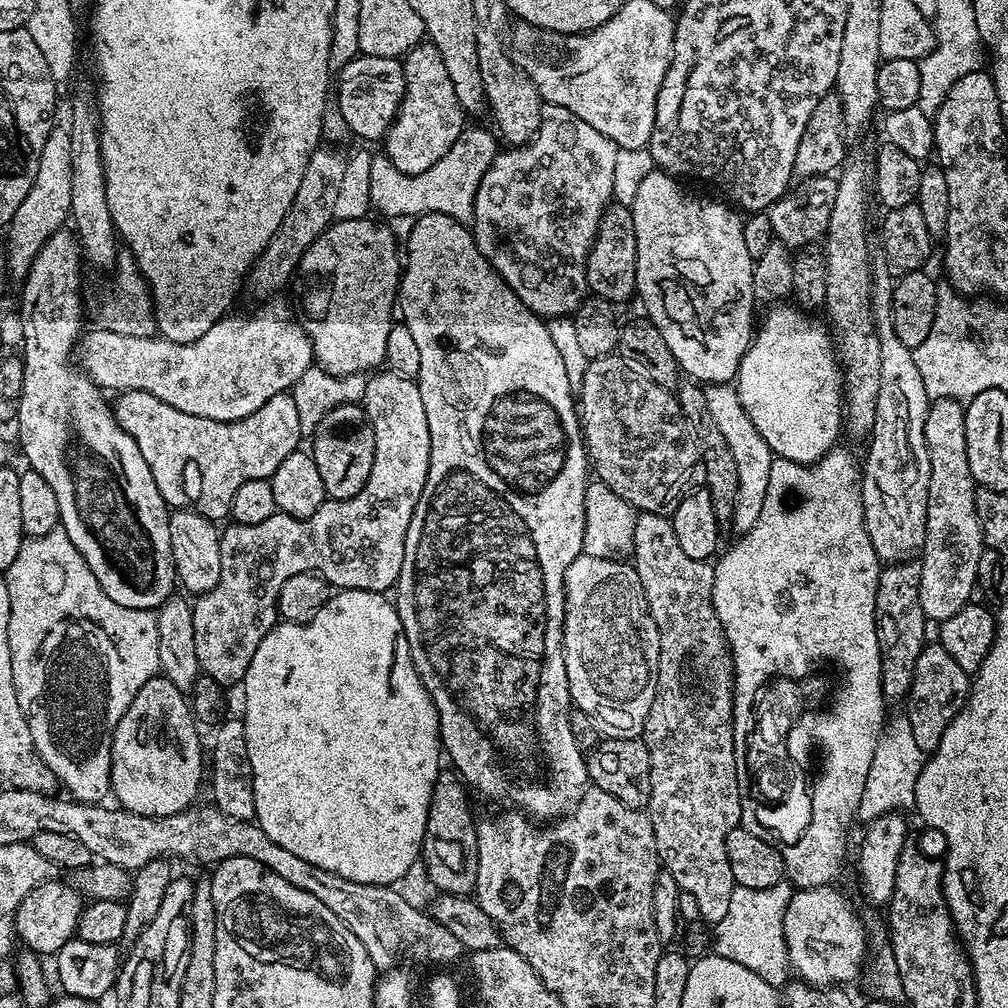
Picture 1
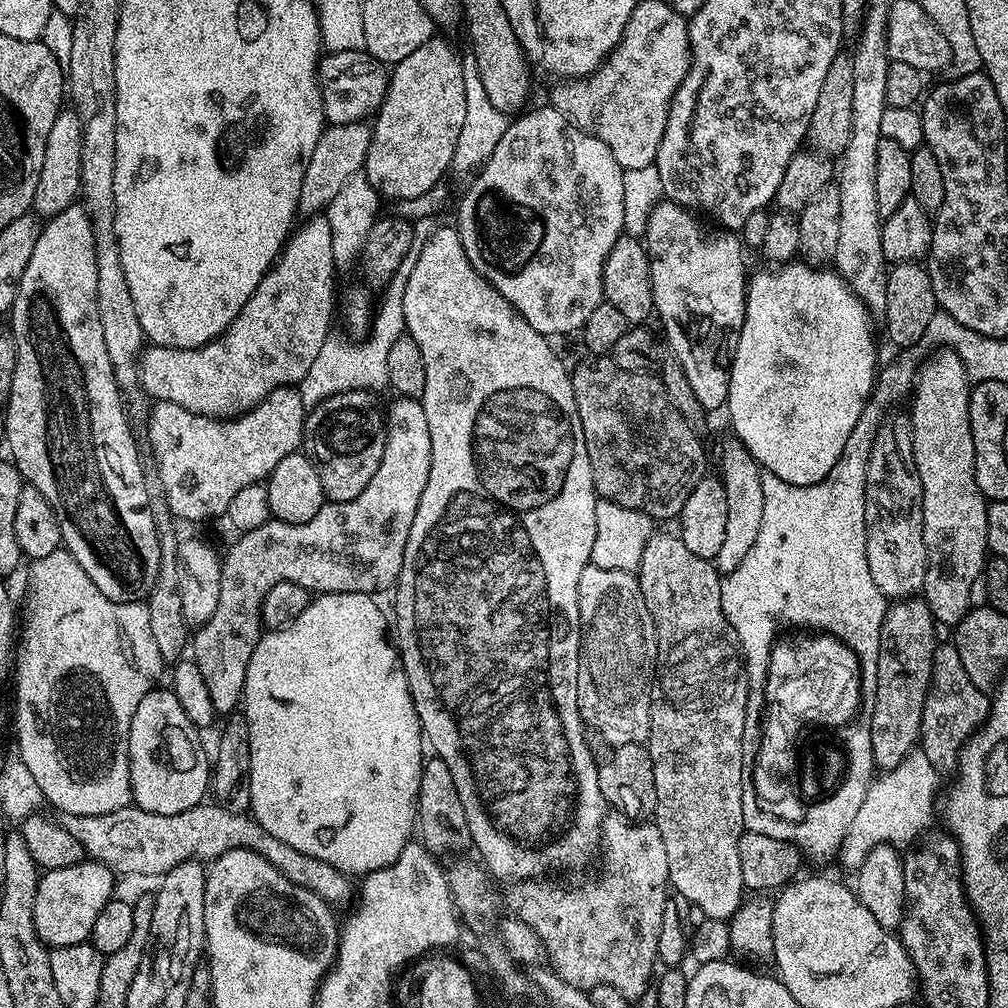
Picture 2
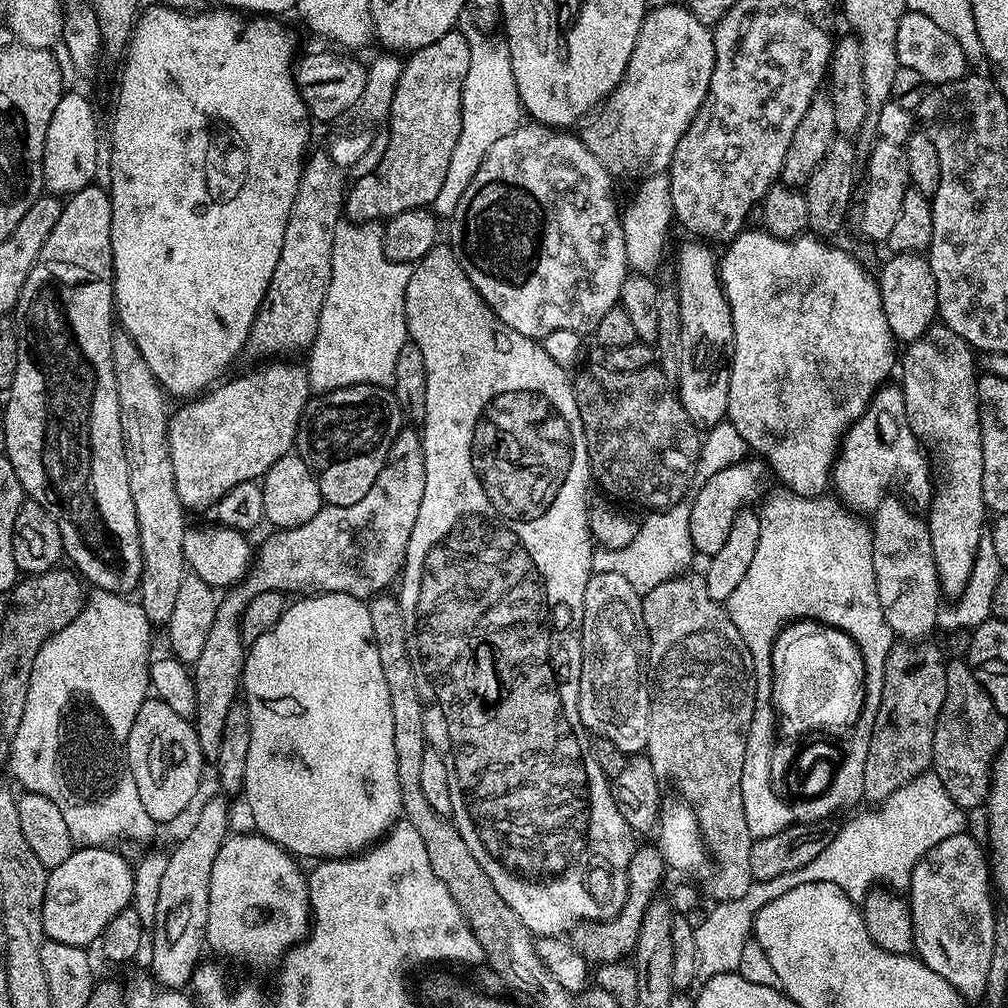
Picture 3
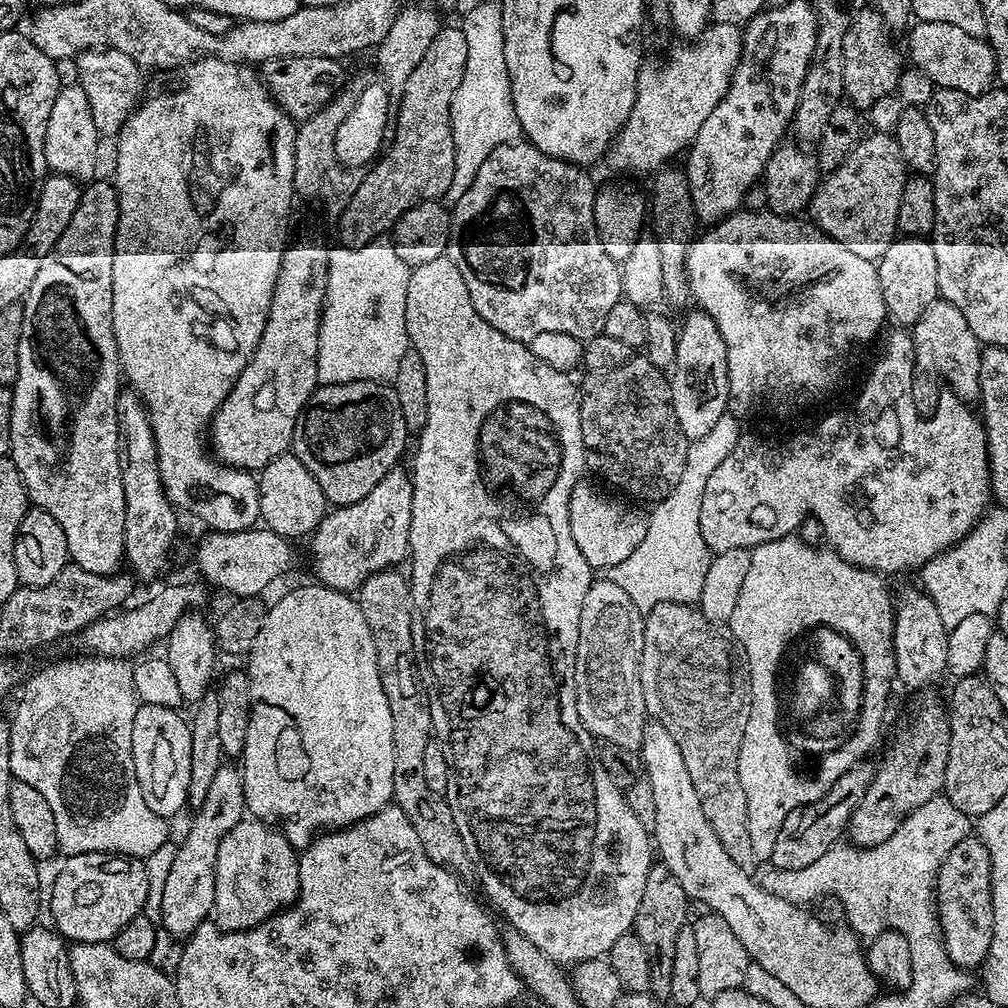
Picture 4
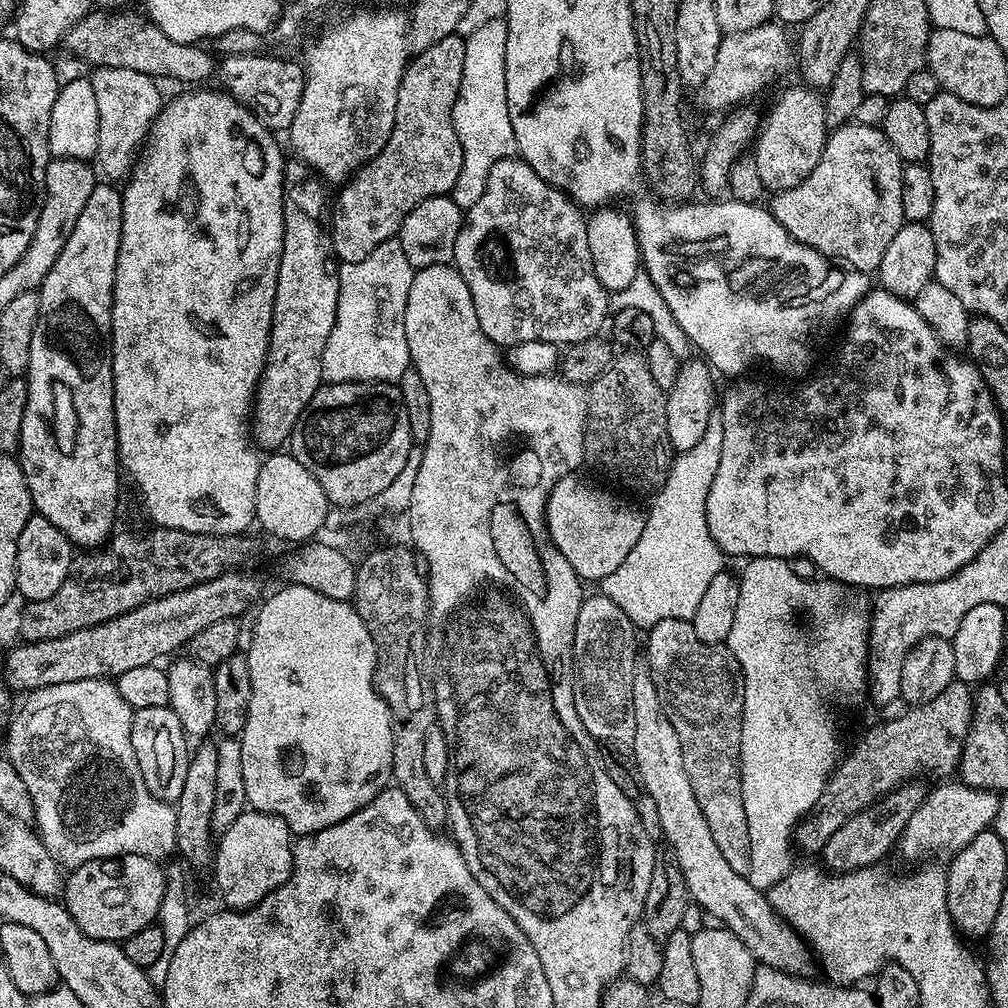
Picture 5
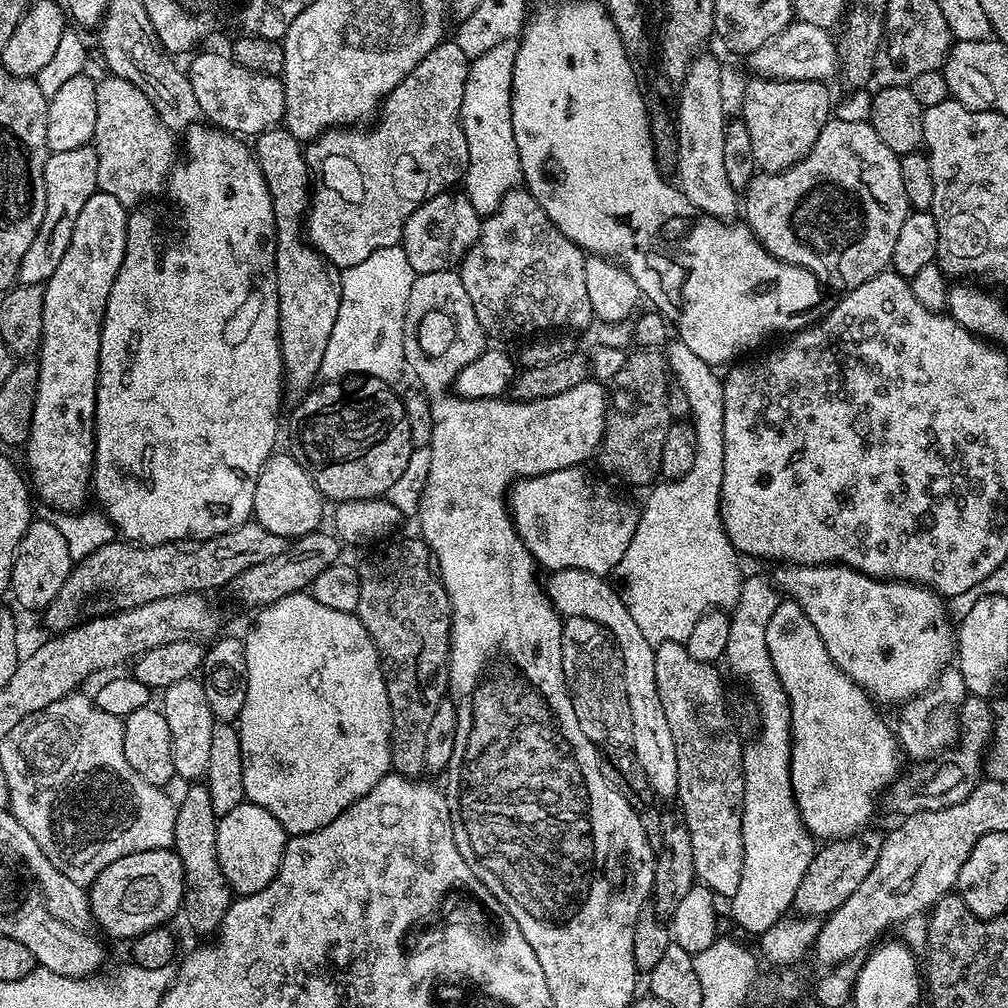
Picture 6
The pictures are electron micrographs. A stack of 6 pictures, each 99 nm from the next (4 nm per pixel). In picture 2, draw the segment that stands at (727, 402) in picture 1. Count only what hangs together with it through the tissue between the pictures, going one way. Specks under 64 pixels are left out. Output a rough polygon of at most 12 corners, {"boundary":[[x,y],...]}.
{"boundary":[[737,439],[725,442],[718,475],[726,535],[714,561],[733,572],[762,526],[761,471]]}

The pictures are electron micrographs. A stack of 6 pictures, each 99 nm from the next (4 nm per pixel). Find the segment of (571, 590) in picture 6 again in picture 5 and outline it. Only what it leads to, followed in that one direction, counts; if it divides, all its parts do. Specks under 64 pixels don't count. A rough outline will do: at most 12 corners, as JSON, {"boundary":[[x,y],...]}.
{"boundary":[[647,667],[632,679],[634,771],[687,895],[780,970],[802,940],[730,870],[690,790]]}

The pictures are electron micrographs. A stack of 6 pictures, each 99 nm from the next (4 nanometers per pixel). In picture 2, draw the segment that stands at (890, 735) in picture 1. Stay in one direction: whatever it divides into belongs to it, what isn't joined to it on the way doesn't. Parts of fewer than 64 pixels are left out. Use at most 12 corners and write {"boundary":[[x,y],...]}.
{"boundary":[[919,748],[869,786],[838,860],[932,826],[940,774]]}

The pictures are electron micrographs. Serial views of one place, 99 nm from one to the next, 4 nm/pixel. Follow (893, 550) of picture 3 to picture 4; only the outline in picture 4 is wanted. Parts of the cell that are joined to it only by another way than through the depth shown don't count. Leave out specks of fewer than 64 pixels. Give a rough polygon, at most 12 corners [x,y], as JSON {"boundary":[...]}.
{"boundary":[[919,587],[894,600],[899,683],[946,672],[948,629]]}

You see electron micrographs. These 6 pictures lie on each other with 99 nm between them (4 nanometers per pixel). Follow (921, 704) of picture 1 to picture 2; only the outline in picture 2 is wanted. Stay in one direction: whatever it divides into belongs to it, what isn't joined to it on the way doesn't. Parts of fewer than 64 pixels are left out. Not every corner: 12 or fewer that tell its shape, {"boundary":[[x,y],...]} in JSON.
{"boundary":[[950,642],[937,643],[918,748],[939,774],[988,718]]}

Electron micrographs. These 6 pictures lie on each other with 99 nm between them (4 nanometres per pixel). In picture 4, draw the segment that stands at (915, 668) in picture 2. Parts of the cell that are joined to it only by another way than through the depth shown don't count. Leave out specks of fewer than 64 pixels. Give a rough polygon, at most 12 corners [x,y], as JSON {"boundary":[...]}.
{"boundary":[[924,696],[888,744],[846,836],[876,847],[941,795],[947,707]]}

